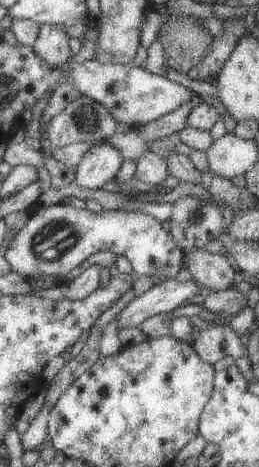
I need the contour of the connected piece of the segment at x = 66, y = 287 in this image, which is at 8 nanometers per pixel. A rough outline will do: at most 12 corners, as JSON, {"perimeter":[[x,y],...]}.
{"perimeter":[[94,263],[74,280],[40,289],[54,301],[82,301],[99,288],[101,267]]}

